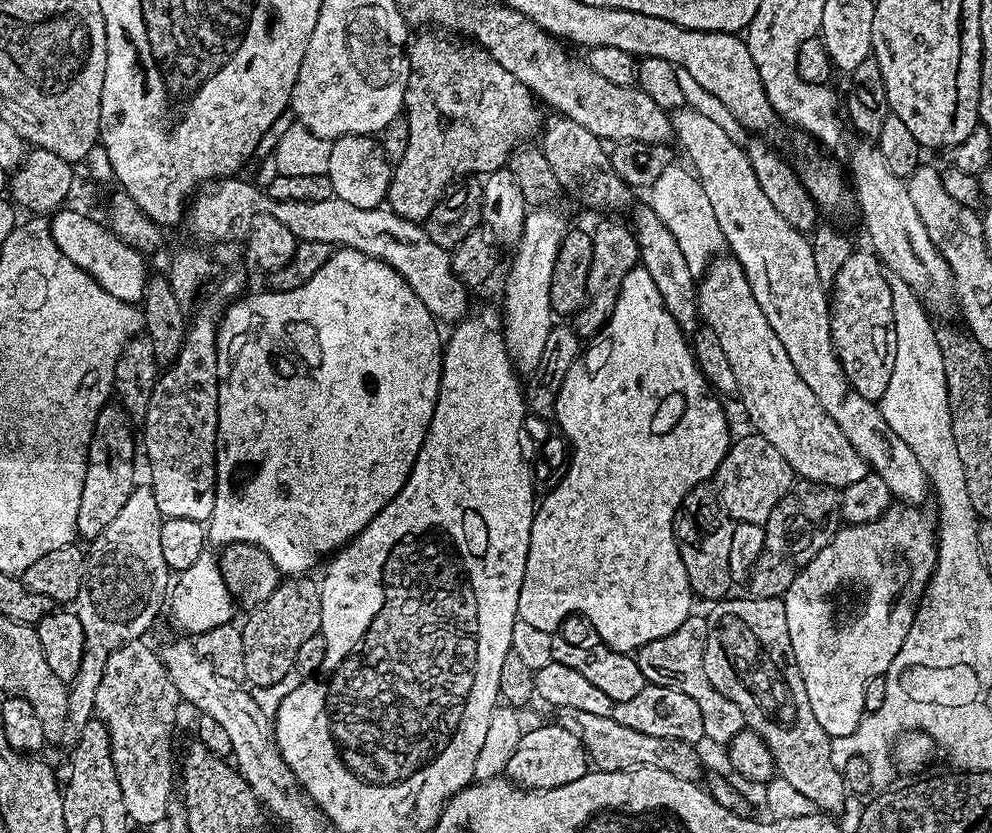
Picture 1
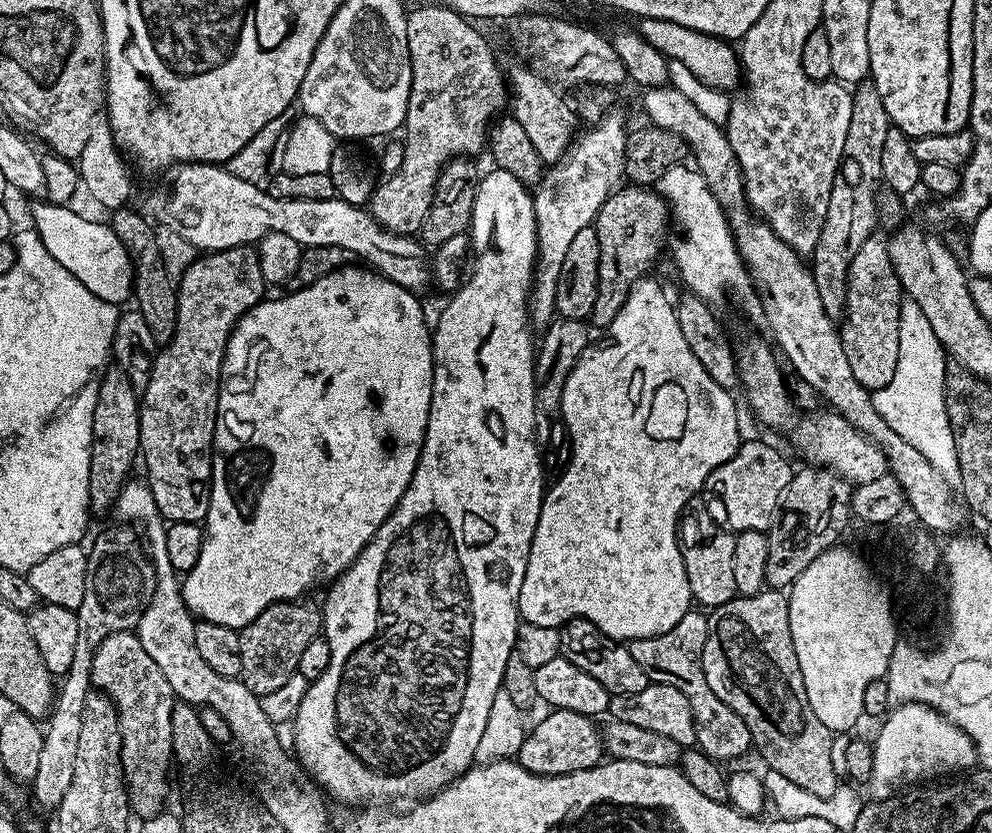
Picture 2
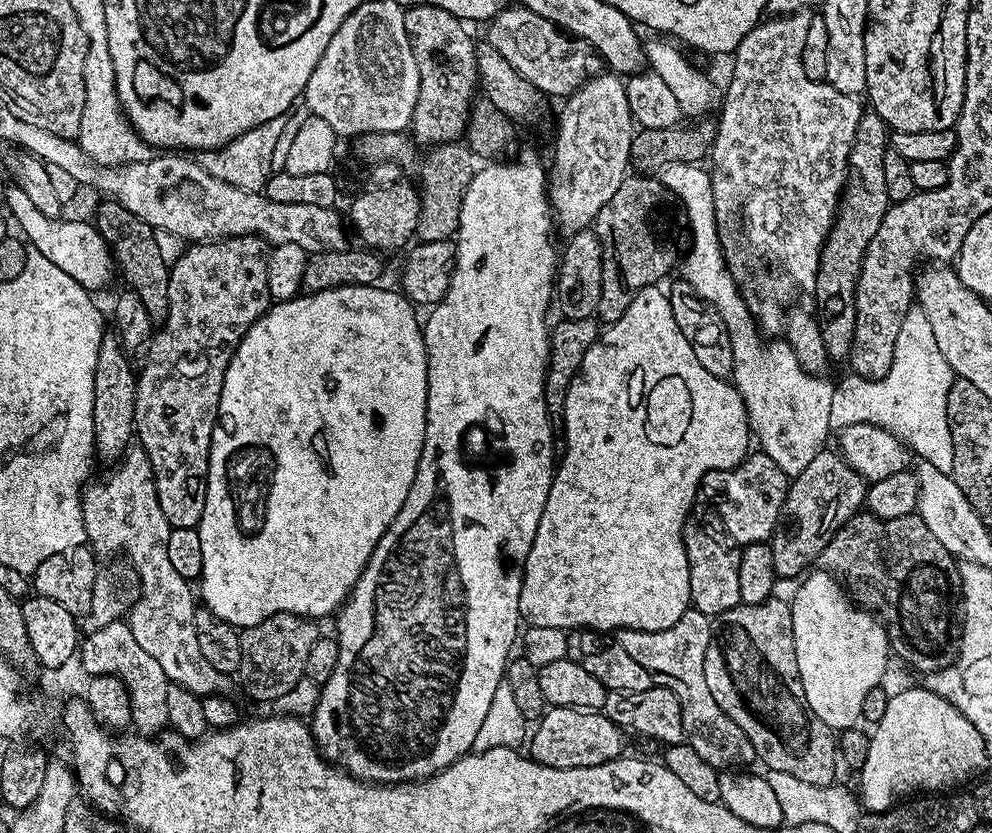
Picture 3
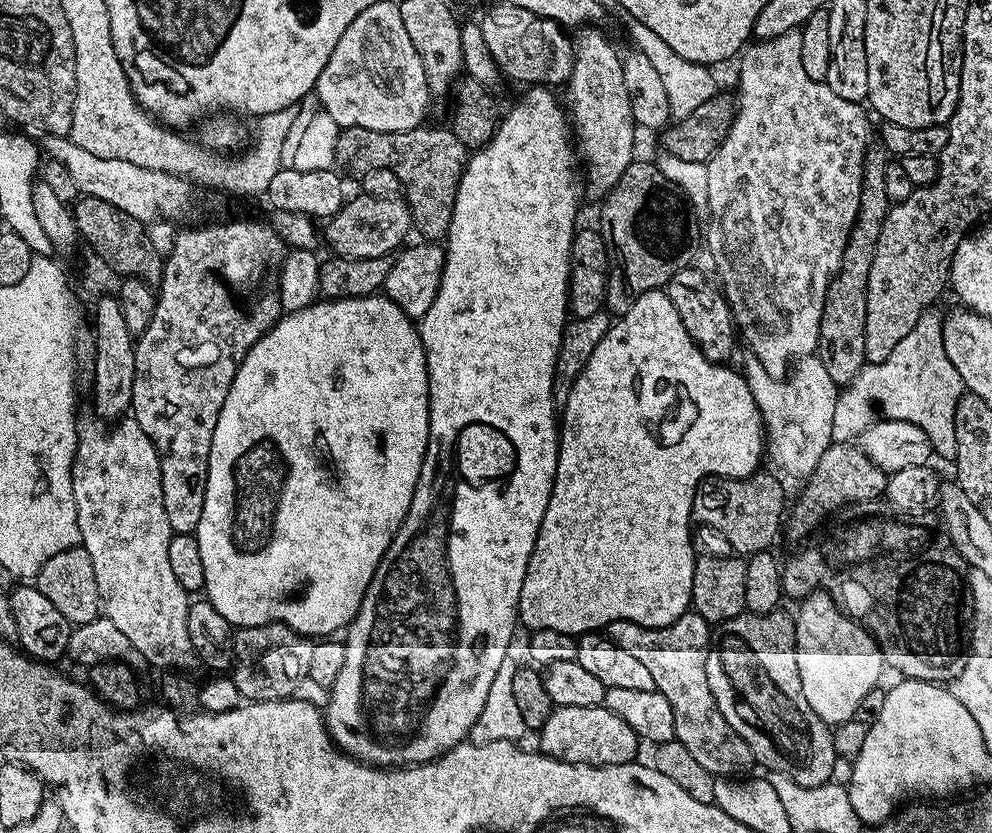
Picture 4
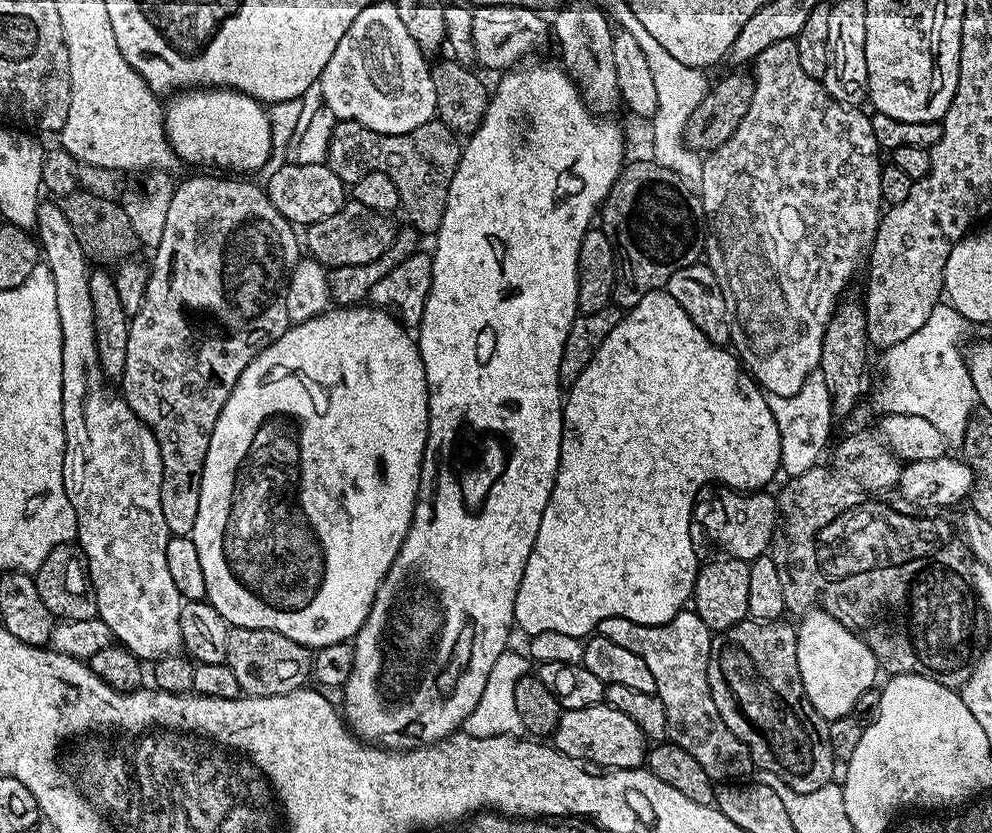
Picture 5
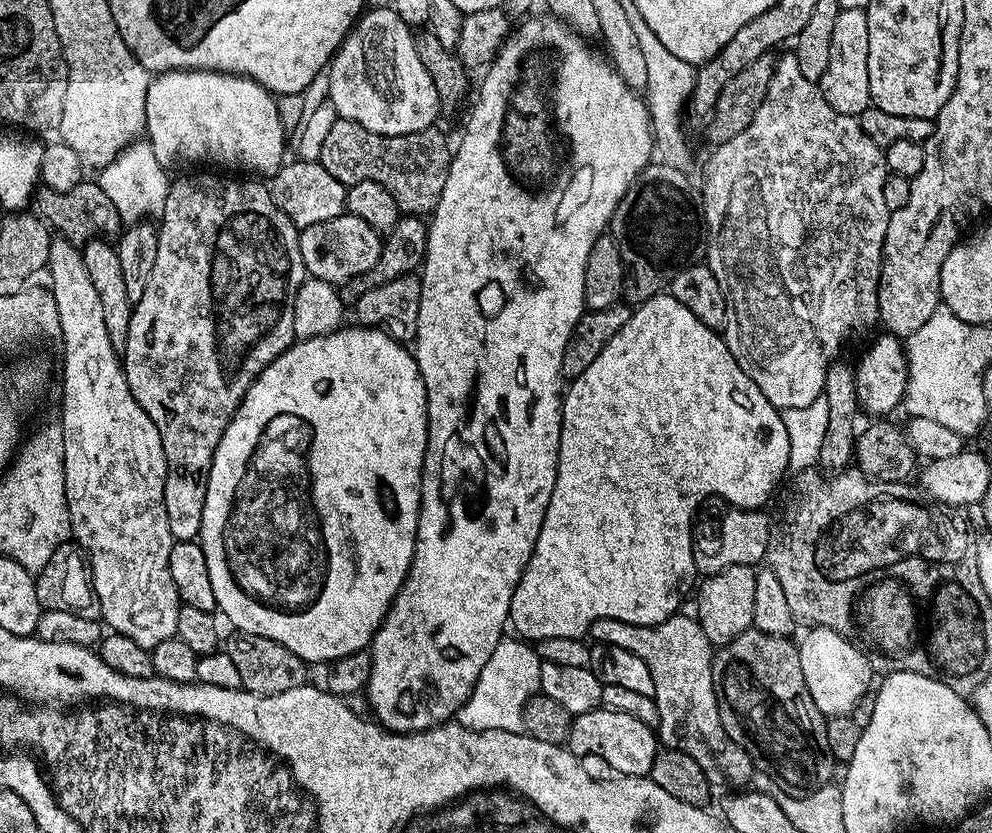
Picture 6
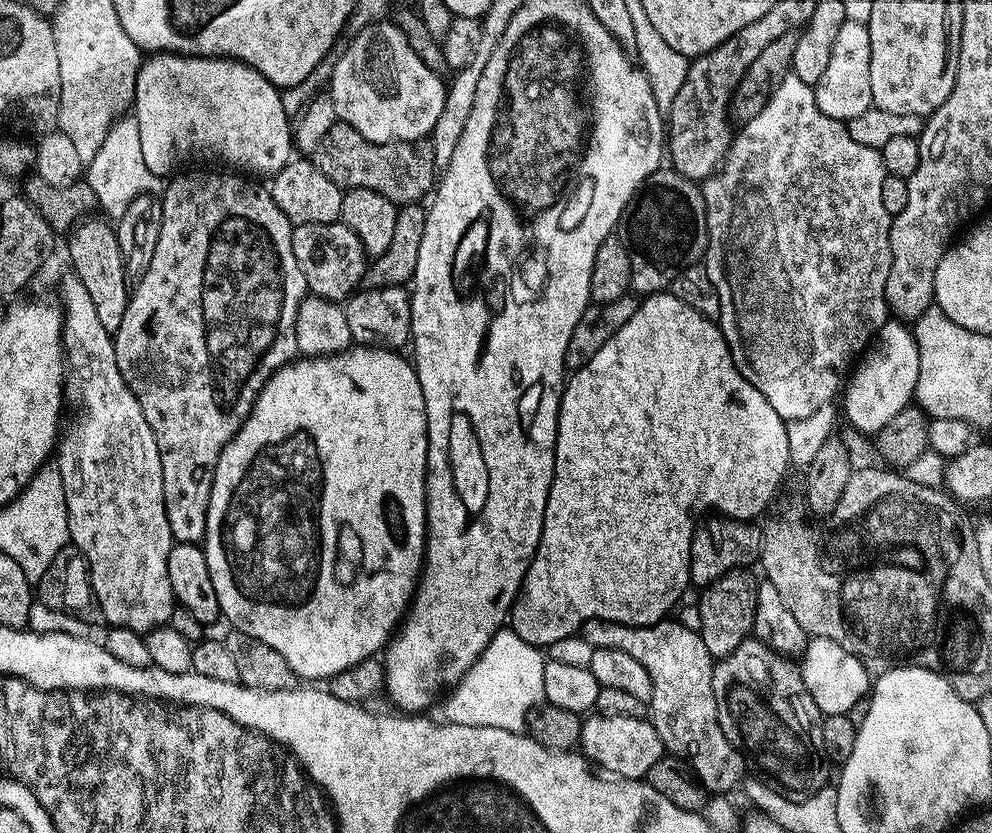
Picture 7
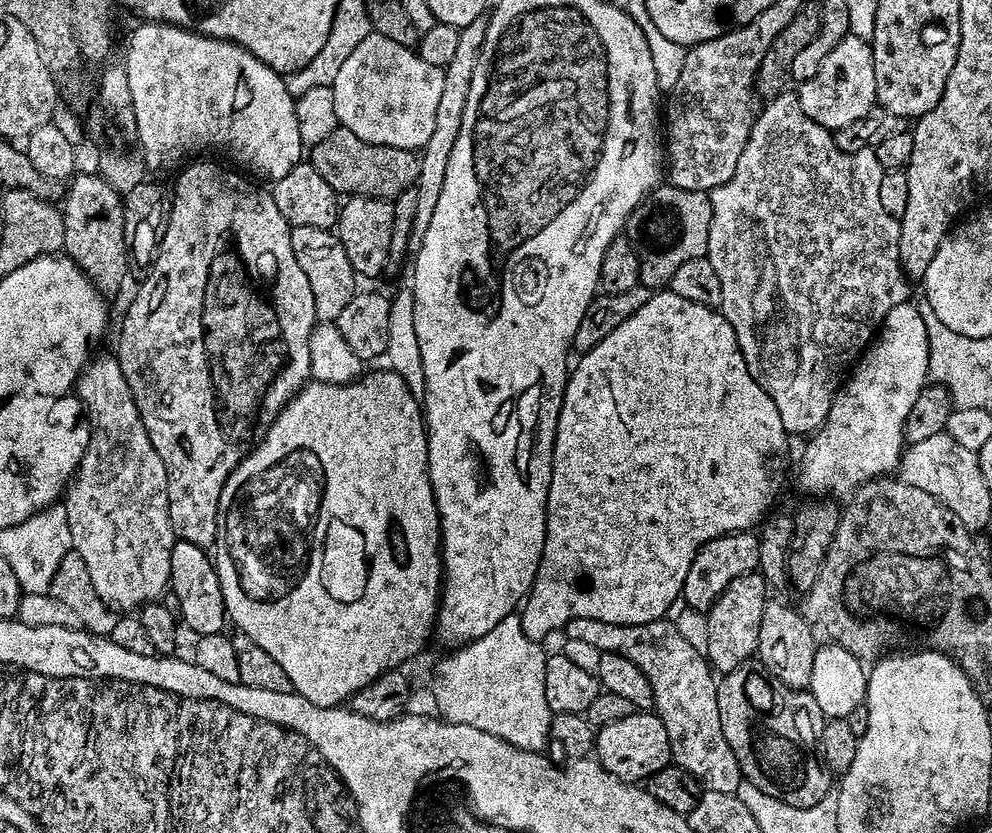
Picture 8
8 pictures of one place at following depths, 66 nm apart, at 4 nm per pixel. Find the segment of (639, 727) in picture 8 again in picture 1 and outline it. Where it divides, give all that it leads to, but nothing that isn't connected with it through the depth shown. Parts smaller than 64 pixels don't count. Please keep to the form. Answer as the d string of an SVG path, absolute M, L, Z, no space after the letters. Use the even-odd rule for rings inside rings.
M544 724L541 728L529 727L510 758L506 776L521 788L557 788L570 782L578 782L590 770L588 754L579 734L571 727L560 724Z

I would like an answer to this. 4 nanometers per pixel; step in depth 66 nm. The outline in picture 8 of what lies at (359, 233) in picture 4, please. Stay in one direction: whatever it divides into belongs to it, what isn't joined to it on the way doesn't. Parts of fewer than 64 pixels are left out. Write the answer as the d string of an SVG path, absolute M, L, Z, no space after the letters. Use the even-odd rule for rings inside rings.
M298 226L292 228L290 246L294 250L294 258L298 258L298 266L302 266L302 274L306 274L306 279L310 282L317 319L322 322L334 322L346 307L346 302L350 302L350 298L358 291L356 271L350 266L350 258L346 258L346 250L342 246L339 236L335 231L318 226Z

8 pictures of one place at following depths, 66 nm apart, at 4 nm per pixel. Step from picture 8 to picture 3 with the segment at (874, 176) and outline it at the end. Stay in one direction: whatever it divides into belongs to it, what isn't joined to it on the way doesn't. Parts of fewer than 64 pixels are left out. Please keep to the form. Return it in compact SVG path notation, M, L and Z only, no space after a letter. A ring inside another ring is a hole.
M807 11L794 12L790 16L772 16L761 19L755 28L742 38L737 46L732 64L732 81L722 92L722 107L720 116L716 120L716 141L712 143L710 161L720 172L713 171L712 193L714 194L714 210L716 211L716 225L718 226L719 246L723 250L723 258L731 277L734 278L743 300L755 318L759 329L768 336L779 335L786 324L787 310L792 296L798 288L815 289L816 275L820 265L820 248L826 242L832 223L836 220L836 210L840 207L840 193L844 191L844 177L848 174L848 159L850 146L854 142L854 130L858 128L861 102L855 96L843 96L834 86L827 82L806 78L806 70L802 70L802 45L806 43L806 30L810 19Z

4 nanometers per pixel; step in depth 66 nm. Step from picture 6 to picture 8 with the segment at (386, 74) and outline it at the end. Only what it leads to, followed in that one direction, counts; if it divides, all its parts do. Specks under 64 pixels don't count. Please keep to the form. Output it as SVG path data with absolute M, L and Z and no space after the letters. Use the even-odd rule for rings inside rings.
M373 31L362 38L362 43L355 48L354 54L346 58L342 71L330 87L339 123L358 134L358 138L371 144L420 150L426 142L430 142L430 134L434 134L434 113L438 111L443 81L444 69L430 66L430 62L423 60L413 49L400 46Z

